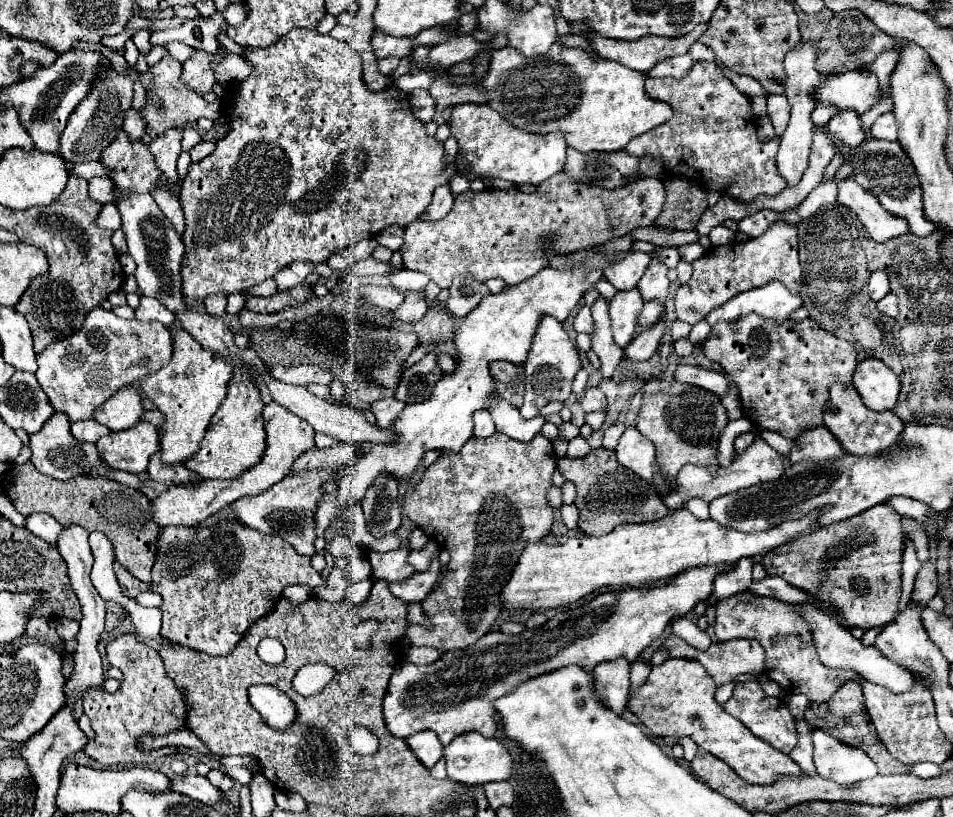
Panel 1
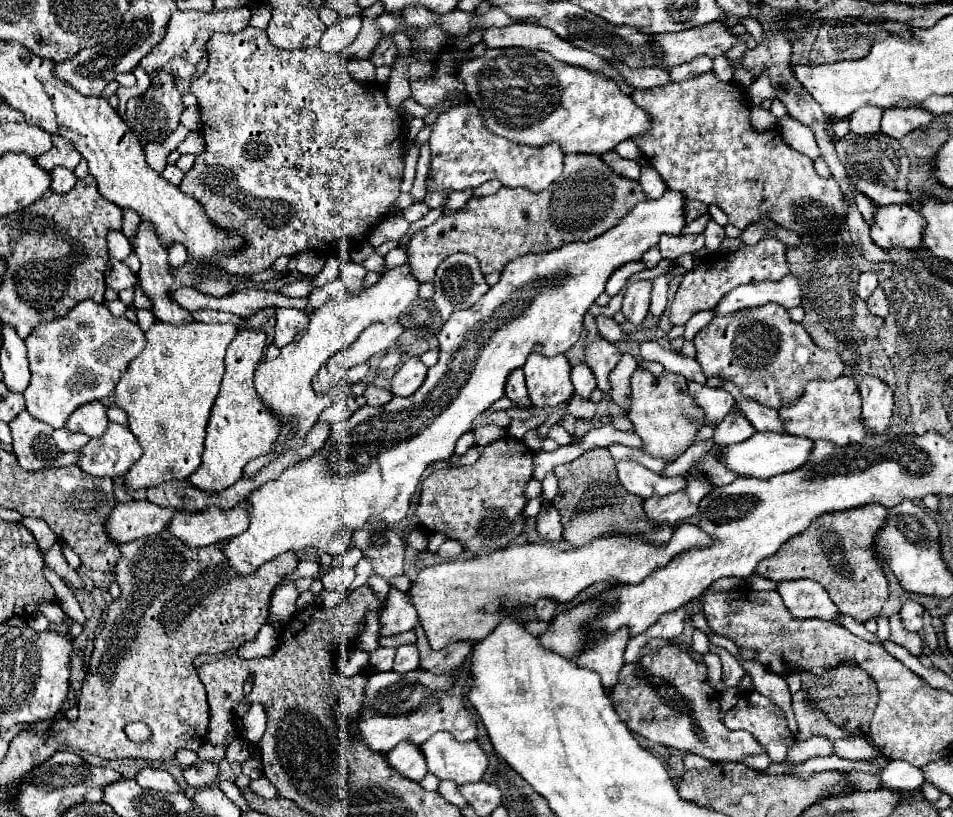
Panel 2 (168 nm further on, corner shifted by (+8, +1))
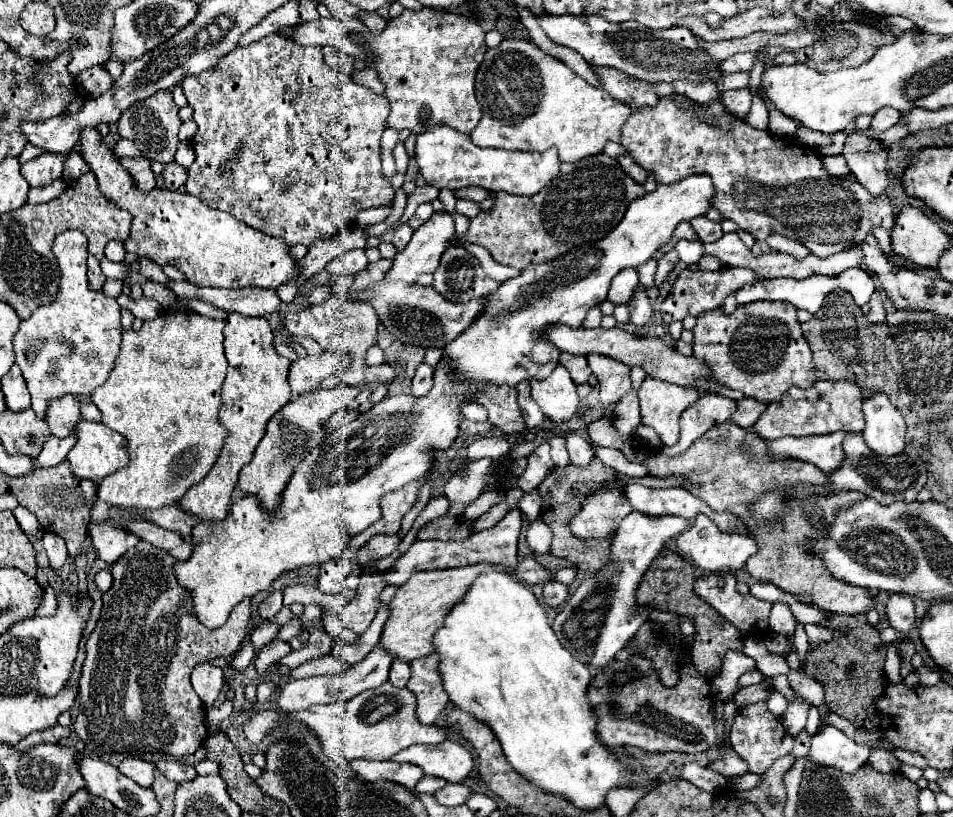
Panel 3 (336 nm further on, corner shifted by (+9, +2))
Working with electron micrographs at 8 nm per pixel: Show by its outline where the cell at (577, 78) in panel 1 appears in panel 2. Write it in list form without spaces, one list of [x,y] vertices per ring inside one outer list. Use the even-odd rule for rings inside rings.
[[[501,48],[487,50],[485,56],[467,60],[461,64],[461,78],[465,80],[471,102],[479,108],[483,122],[489,132],[507,138],[517,144],[527,146],[545,146],[551,142],[559,142],[563,154],[605,154],[613,150],[619,142],[639,136],[649,128],[651,118],[635,106],[635,102],[617,88],[613,80],[603,78],[603,74],[583,70],[579,66],[563,64],[555,60],[551,54],[541,50],[517,50],[517,48]]]

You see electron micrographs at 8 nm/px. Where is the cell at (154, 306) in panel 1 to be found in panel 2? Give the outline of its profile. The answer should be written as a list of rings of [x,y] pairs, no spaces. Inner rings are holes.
[[[137,310],[137,326],[145,332],[155,324],[155,316],[151,310]]]

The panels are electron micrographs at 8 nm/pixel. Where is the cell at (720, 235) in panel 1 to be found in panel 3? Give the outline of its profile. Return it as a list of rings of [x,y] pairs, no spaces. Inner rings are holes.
[[[704,215],[694,217],[694,221],[690,221],[690,223],[696,229],[700,241],[704,241],[704,243],[712,243],[714,239],[720,239],[724,235],[722,229],[720,229],[720,223],[714,223],[714,221],[706,219]]]

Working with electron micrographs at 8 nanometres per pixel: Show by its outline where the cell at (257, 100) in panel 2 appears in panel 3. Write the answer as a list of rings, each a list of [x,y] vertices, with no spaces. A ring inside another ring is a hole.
[[[272,33],[248,47],[236,47],[230,55],[226,55],[220,65],[214,71],[206,71],[204,75],[190,75],[182,81],[184,95],[188,99],[188,105],[194,109],[194,121],[198,123],[198,131],[194,135],[192,147],[196,151],[196,161],[188,169],[188,179],[184,183],[186,191],[200,197],[206,205],[224,209],[238,221],[274,237],[286,239],[288,245],[306,245],[310,247],[316,239],[322,237],[334,237],[338,233],[344,233],[350,229],[354,223],[356,215],[362,209],[376,207],[376,205],[386,205],[392,203],[394,199],[394,189],[388,177],[384,177],[382,167],[380,167],[380,137],[382,131],[386,129],[386,119],[390,113],[390,103],[386,97],[376,95],[368,87],[362,87],[354,83],[348,75],[342,75],[334,69],[330,69],[324,63],[322,49],[320,47],[308,47],[308,45],[298,45],[278,33]]]

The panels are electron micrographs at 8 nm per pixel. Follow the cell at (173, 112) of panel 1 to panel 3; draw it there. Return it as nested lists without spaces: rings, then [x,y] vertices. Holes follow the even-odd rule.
[[[156,91],[152,97],[144,99],[140,103],[134,103],[132,107],[128,107],[120,115],[118,131],[120,131],[120,137],[132,139],[148,159],[170,163],[170,161],[174,161],[180,123],[182,121],[178,117],[178,105],[172,101],[172,93],[170,91]]]

